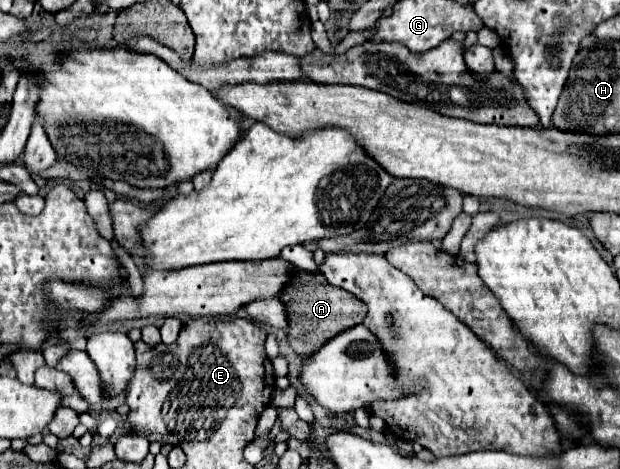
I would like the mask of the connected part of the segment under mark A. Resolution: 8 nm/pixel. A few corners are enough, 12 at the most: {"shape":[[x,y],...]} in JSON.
{"shape":[[299,271],[279,295],[289,343],[309,357],[365,319],[365,303]]}

